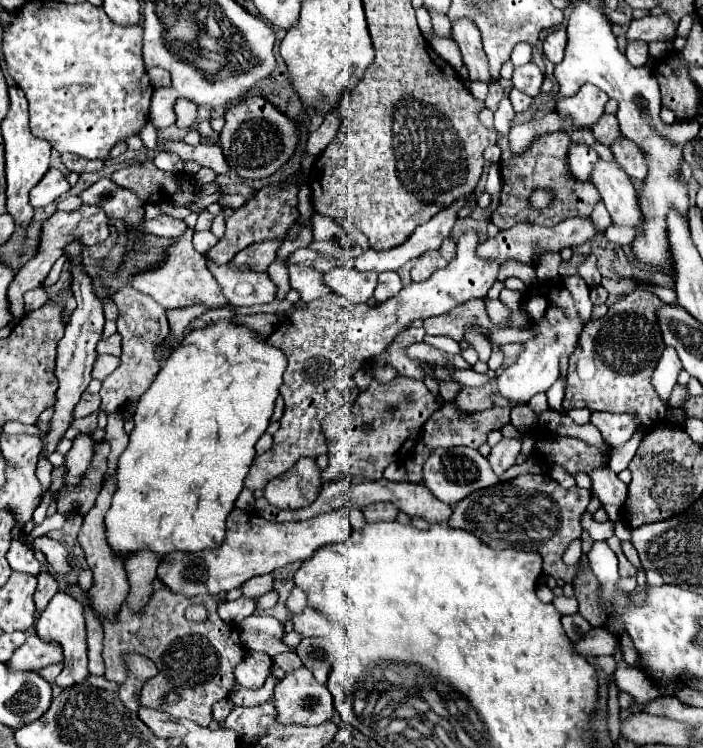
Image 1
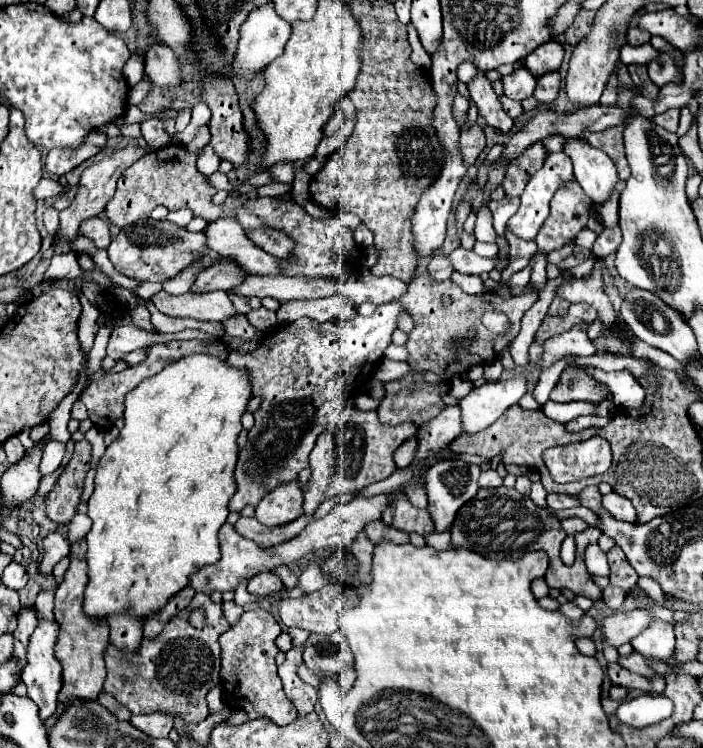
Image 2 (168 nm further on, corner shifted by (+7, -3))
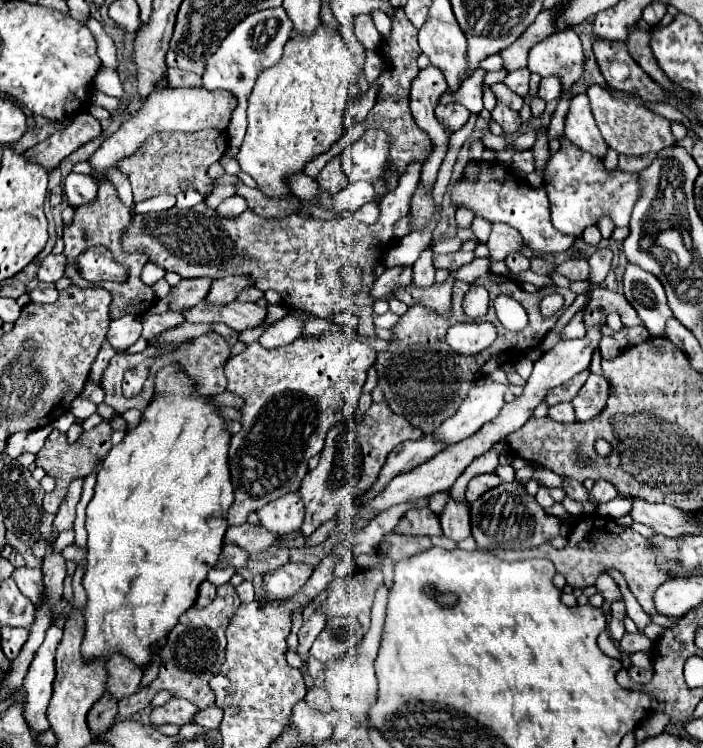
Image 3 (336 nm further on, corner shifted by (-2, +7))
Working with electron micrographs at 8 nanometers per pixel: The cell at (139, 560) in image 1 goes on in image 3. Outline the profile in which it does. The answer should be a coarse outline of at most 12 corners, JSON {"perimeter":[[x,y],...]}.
{"perimeter":[[114,652],[106,690],[120,700],[136,692],[144,670]]}

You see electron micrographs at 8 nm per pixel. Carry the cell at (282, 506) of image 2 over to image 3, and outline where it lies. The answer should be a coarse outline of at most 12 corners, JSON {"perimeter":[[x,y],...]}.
{"perimeter":[[300,492],[258,510],[260,524],[284,536],[304,522]]}

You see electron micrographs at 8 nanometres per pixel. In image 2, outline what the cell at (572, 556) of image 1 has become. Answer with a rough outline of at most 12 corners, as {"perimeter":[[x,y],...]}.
{"perimeter":[[567,536],[561,544],[561,560],[575,562],[575,540]]}

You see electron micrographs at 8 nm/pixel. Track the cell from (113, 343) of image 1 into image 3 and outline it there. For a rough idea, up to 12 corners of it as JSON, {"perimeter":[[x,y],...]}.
{"perimeter":[[134,314],[110,322],[106,340],[118,350],[132,346],[142,334]]}

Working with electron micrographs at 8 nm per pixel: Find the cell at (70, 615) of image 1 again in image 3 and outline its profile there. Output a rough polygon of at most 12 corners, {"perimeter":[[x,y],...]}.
{"perimeter":[[52,624],[24,680],[24,716],[34,732],[50,730],[48,704],[62,628]]}

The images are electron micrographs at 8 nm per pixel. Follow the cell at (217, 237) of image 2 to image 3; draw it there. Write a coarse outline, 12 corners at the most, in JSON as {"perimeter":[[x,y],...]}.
{"perimeter":[[230,196],[218,206],[222,218],[236,218],[244,212],[246,200]]}

